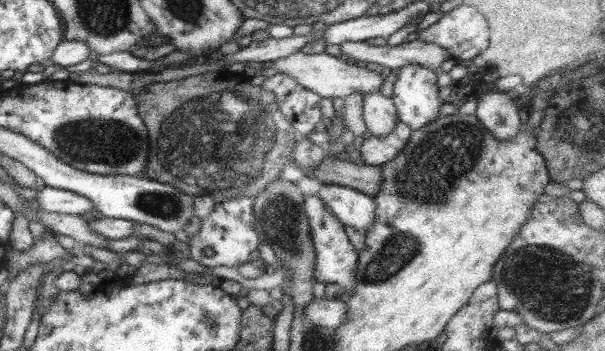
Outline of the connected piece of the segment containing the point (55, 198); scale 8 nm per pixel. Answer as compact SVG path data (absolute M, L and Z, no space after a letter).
M51 187L38 188L34 199L39 204L38 208L57 214L81 216L87 211L95 210L95 204L81 194Z

